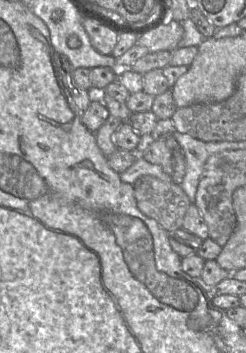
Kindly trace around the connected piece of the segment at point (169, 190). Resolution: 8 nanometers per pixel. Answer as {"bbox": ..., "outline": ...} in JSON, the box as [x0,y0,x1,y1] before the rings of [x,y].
{"bbox":[132,175,192,233],"outline":[[[150,175],[139,177],[132,185],[137,207],[144,215],[155,220],[168,233],[182,227],[192,202],[180,185]]]}

